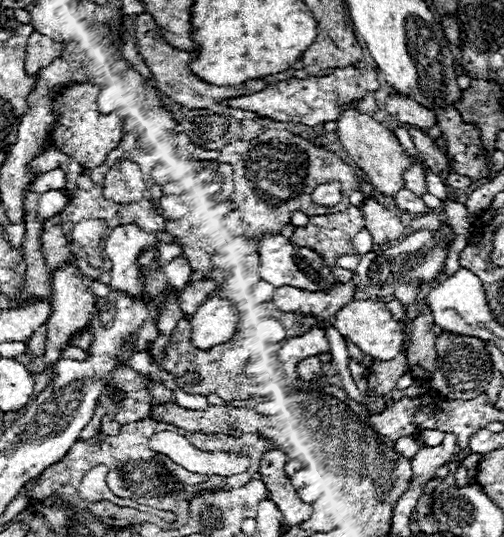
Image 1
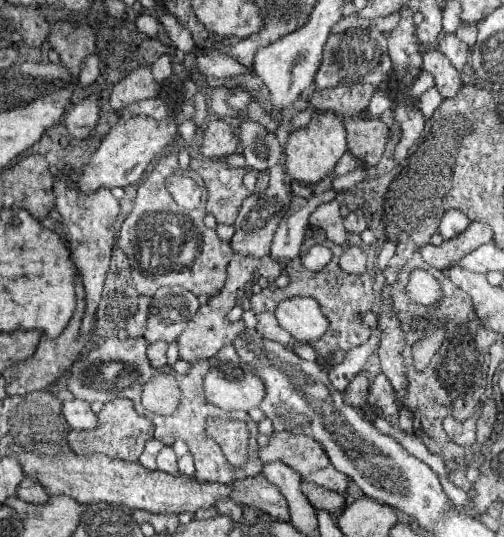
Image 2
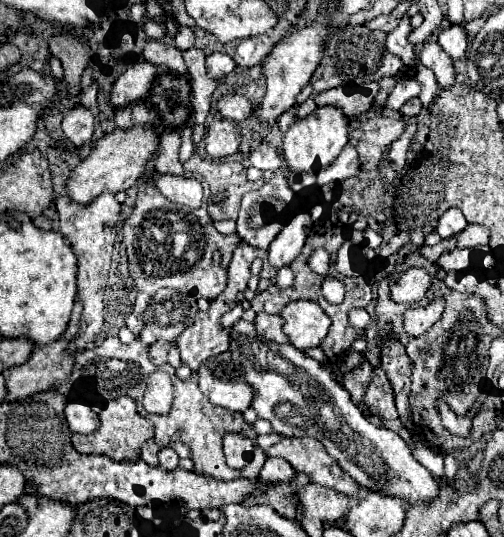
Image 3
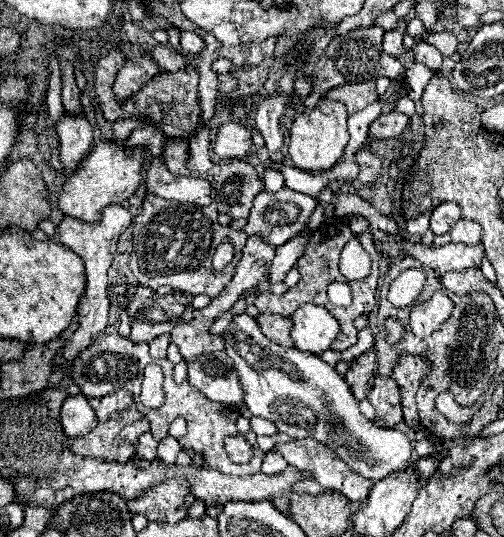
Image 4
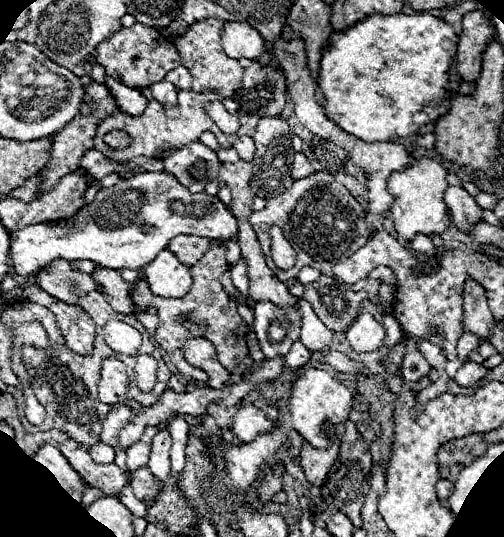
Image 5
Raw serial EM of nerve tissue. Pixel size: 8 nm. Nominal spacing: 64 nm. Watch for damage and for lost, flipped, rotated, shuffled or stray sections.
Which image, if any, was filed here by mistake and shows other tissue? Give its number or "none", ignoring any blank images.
none

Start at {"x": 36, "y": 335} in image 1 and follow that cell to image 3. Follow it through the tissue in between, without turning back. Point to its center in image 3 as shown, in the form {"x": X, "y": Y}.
{"x": 319, "y": 507}

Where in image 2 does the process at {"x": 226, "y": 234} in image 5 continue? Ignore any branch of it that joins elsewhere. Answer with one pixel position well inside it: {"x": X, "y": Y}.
{"x": 298, "y": 397}

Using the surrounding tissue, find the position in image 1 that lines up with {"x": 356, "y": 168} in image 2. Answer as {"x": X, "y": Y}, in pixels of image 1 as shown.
{"x": 360, "y": 370}

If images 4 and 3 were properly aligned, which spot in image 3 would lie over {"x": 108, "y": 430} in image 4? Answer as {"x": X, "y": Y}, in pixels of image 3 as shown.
{"x": 113, "y": 434}

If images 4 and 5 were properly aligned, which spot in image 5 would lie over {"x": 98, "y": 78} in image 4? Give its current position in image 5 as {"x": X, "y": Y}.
{"x": 492, "y": 271}

